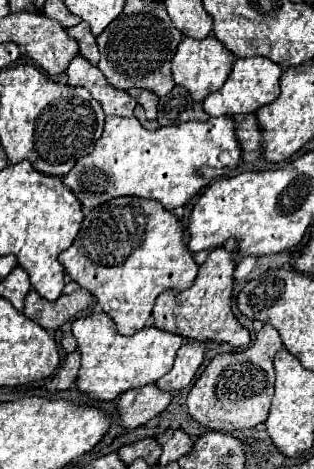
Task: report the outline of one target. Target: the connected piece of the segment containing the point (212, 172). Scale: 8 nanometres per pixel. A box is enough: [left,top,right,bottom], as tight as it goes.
[65,115,243,211]

